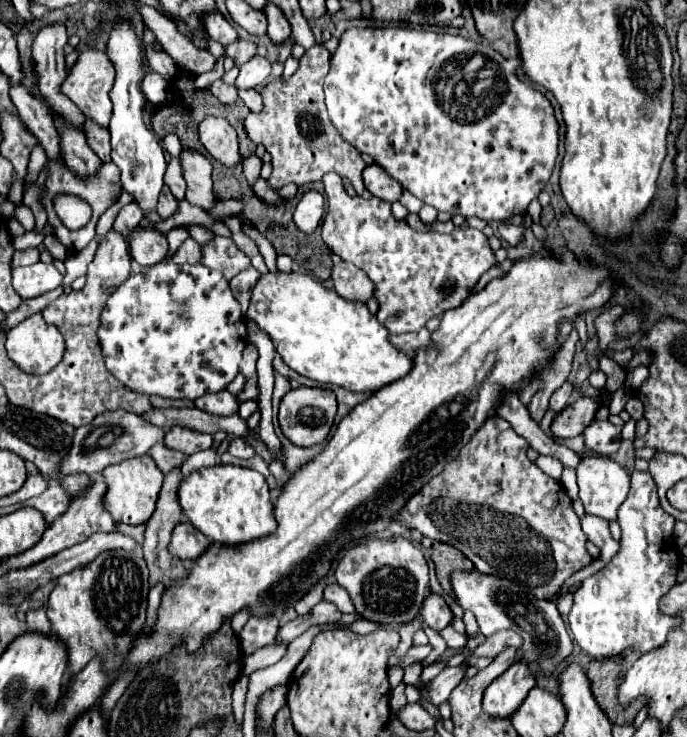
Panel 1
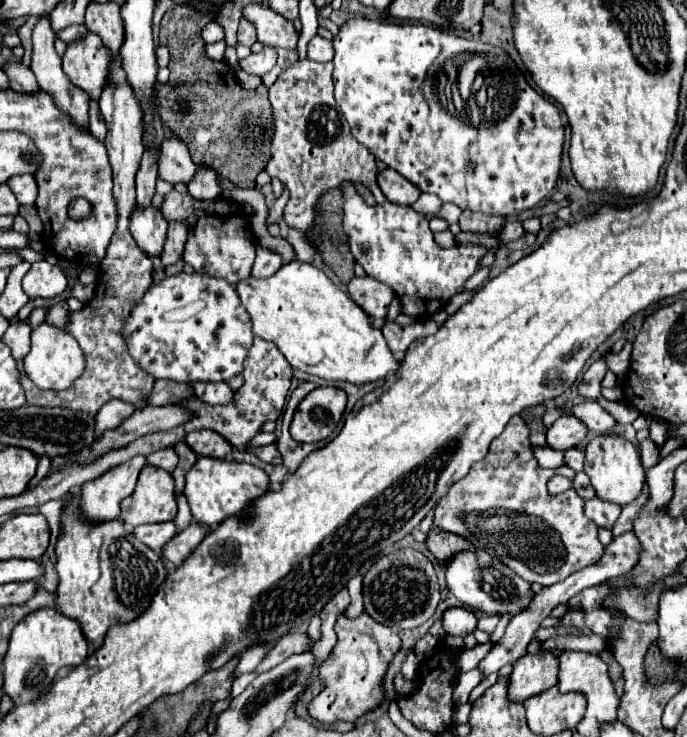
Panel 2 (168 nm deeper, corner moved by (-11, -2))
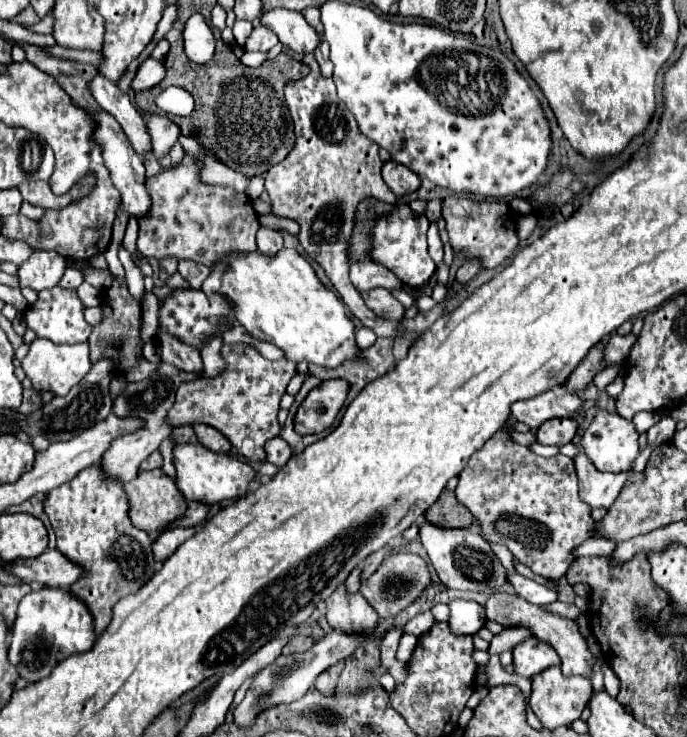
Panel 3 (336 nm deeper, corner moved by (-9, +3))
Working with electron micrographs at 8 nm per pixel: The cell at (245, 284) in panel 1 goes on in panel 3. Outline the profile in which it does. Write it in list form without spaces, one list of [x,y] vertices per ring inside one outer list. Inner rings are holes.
[[[261,226],[257,232],[257,248],[265,254],[277,254],[277,250],[283,248],[283,238],[279,230]]]

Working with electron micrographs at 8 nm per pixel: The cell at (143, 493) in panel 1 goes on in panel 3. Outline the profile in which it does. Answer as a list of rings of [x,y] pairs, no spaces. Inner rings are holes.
[[[161,468],[159,470],[149,470],[149,472],[139,472],[133,482],[125,484],[125,492],[129,494],[129,502],[131,502],[129,518],[131,518],[133,526],[137,526],[145,532],[165,530],[171,522],[181,518],[187,510],[187,500],[177,490],[175,482]]]

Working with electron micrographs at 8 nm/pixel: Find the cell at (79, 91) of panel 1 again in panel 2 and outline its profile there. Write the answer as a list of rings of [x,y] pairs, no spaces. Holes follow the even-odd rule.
[[[89,33],[85,39],[75,41],[63,55],[63,71],[75,83],[75,87],[87,91],[93,101],[99,101],[101,91],[109,85],[113,53],[103,41]]]

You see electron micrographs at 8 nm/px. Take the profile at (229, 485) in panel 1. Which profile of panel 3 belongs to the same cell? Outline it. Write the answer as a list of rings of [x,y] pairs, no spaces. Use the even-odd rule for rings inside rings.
[[[179,442],[177,446],[173,446],[173,466],[177,470],[175,484],[185,496],[185,500],[203,500],[209,504],[241,498],[255,476],[255,470],[249,462],[213,452],[199,442]]]

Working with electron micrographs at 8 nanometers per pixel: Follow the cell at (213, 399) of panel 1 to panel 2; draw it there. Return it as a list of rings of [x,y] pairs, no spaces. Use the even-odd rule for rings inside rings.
[[[195,383],[195,395],[209,405],[227,405],[233,399],[233,391],[227,383]]]

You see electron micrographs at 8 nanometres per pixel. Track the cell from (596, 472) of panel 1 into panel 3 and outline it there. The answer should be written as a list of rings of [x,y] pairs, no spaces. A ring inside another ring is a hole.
[[[597,410],[593,422],[589,424],[589,428],[583,434],[583,446],[585,446],[585,452],[589,454],[591,462],[597,466],[597,470],[619,474],[619,472],[629,470],[631,462],[637,458],[637,454],[639,454],[637,438],[639,438],[639,432],[635,430],[635,424],[631,420],[625,420],[615,412]]]

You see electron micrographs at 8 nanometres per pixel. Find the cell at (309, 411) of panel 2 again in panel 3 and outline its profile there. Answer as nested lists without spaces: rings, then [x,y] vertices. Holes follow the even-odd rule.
[[[325,380],[315,386],[297,410],[295,432],[319,434],[327,430],[335,422],[339,410],[343,408],[347,392],[349,382],[345,380]]]

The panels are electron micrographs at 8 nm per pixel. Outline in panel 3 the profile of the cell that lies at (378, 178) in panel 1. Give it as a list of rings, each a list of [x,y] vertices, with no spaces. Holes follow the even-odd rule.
[[[387,160],[383,164],[383,180],[393,190],[395,196],[405,196],[405,194],[417,192],[417,188],[421,186],[419,176],[413,170],[409,170],[403,164],[393,162],[393,160]]]

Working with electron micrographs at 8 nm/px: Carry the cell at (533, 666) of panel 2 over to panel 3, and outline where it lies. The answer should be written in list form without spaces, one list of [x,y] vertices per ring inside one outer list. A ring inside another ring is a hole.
[[[533,636],[513,648],[515,672],[525,678],[533,678],[533,674],[539,674],[541,670],[549,666],[559,666],[559,664],[561,660],[557,652],[547,642],[541,642]]]

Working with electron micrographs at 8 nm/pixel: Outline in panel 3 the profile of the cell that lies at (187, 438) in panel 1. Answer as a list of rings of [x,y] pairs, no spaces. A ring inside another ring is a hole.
[[[195,424],[193,428],[195,428],[195,434],[197,434],[199,442],[203,446],[207,446],[209,450],[225,452],[225,454],[231,450],[231,442],[219,430],[215,430],[215,428],[207,426],[207,424]]]

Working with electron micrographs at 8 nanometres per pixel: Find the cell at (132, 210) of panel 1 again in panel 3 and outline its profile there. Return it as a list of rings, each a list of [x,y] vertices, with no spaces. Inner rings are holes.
[[[97,74],[91,82],[89,82],[89,90],[93,94],[93,98],[97,100],[97,104],[103,110],[109,110],[109,114],[113,114],[117,118],[117,122],[121,122],[127,138],[131,140],[133,148],[141,154],[141,158],[145,160],[145,152],[151,150],[151,138],[145,130],[145,124],[141,122],[141,116],[137,114],[137,110],[131,106],[131,100],[127,94],[123,94],[111,80],[107,80],[103,74]]]

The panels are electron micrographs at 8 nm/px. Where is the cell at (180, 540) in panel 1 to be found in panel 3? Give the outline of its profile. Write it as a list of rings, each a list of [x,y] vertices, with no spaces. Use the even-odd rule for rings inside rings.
[[[167,528],[167,530],[163,530],[153,544],[155,562],[165,562],[193,534],[195,534],[195,528]]]

